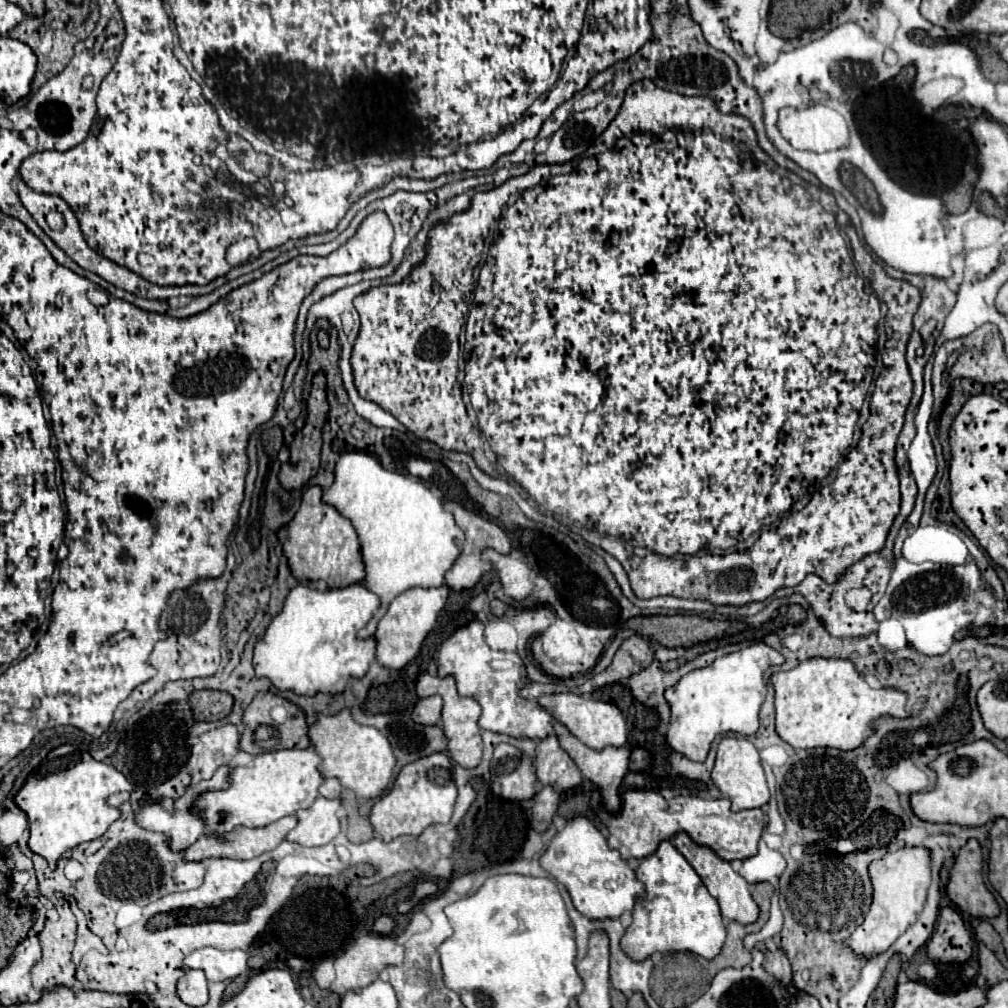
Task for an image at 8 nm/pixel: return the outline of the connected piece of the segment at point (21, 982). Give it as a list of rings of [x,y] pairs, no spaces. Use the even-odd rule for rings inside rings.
[[[37,936],[27,938],[29,946],[13,954],[13,960],[1,970],[1,986],[11,986],[11,990],[23,990],[21,1000],[25,1000],[27,990],[31,990],[29,970],[41,958],[41,948]]]

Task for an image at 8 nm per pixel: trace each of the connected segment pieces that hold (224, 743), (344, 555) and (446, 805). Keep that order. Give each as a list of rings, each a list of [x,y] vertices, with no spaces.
[[[225,724],[201,734],[197,744],[191,748],[191,756],[187,760],[191,784],[209,780],[219,766],[229,764],[231,758],[239,752],[237,744],[239,732],[233,724]]]
[[[309,486],[303,492],[295,518],[279,530],[283,556],[287,558],[291,574],[301,582],[325,580],[331,588],[357,584],[365,576],[357,534],[347,518],[343,518],[333,506],[321,502],[321,494],[323,490],[319,486]]]
[[[431,754],[407,764],[399,772],[393,788],[373,804],[369,822],[373,830],[383,838],[383,842],[391,842],[403,834],[419,836],[427,826],[437,822],[445,824],[451,820],[455,798],[457,788],[451,776],[451,760],[445,754]]]

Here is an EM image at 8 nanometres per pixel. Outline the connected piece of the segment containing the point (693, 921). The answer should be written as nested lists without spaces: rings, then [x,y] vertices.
[[[661,842],[651,856],[643,858],[637,868],[637,878],[645,884],[647,896],[635,906],[633,922],[621,938],[621,950],[631,960],[641,962],[655,952],[693,952],[713,960],[721,952],[727,928],[719,914],[719,906],[673,842]]]

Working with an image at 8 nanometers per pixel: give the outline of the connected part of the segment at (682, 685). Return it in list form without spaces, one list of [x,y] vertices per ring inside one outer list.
[[[757,642],[745,650],[717,658],[707,668],[683,676],[673,688],[665,690],[665,700],[671,706],[667,744],[689,760],[703,762],[715,736],[725,732],[755,734],[759,728],[757,714],[767,694],[763,672],[773,664],[783,664],[783,656],[767,644]]]

